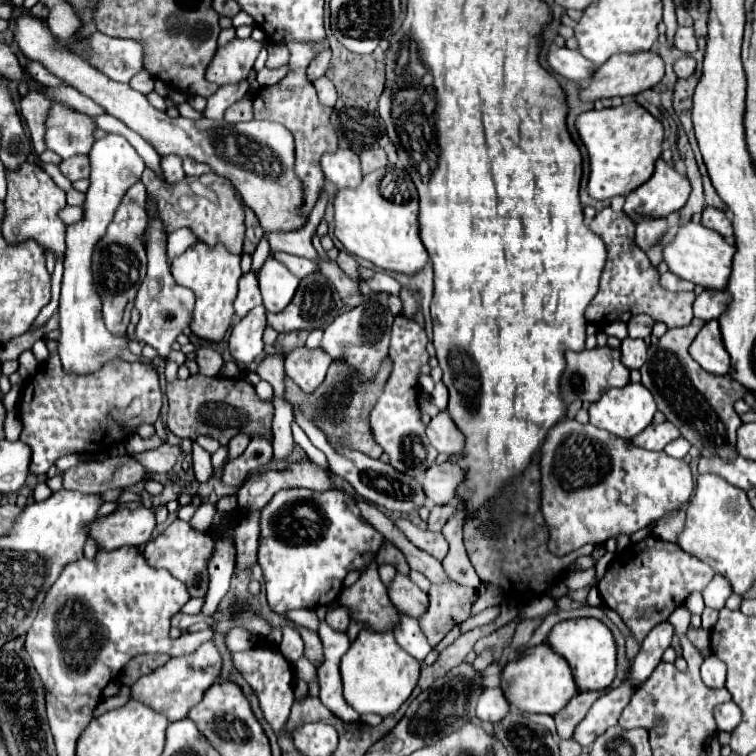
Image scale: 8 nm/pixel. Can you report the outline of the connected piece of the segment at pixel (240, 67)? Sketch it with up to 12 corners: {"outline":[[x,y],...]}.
{"outline":[[233,39],[207,67],[215,85],[243,83],[261,51],[253,39]]}

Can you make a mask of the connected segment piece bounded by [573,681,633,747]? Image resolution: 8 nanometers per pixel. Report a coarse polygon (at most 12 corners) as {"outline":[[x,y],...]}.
{"outline":[[627,681],[599,697],[575,727],[587,747],[611,725],[631,699]]}

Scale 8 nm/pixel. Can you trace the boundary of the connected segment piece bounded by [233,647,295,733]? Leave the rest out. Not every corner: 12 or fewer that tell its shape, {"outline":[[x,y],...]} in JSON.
{"outline":[[253,647],[233,653],[257,693],[267,723],[279,733],[293,705],[289,661]]}

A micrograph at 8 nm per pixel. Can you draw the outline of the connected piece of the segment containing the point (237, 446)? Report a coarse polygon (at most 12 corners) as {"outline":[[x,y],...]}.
{"outline":[[245,433],[229,441],[229,459],[247,449],[251,437]]}

